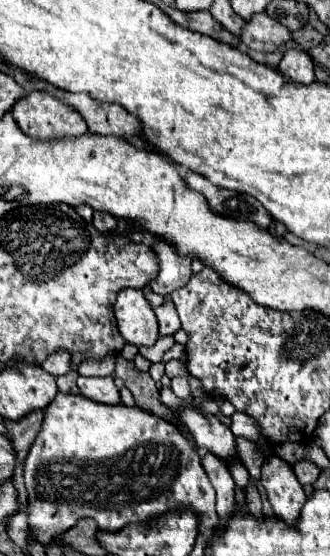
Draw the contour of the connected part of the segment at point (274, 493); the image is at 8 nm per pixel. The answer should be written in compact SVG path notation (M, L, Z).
M270 456L262 466L262 486L274 516L294 526L300 518L306 494L292 472L292 466L278 456Z

